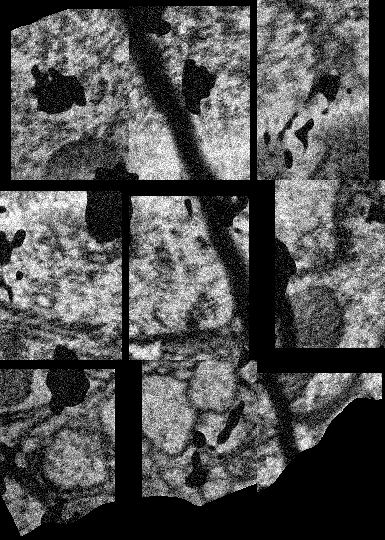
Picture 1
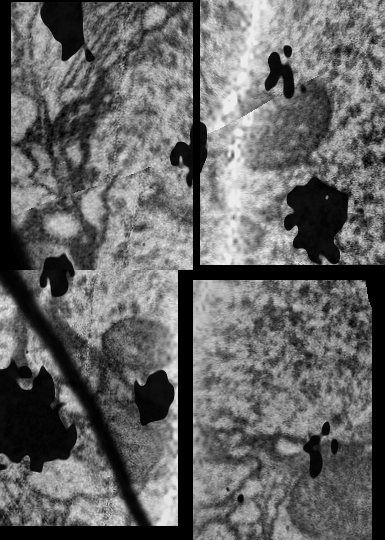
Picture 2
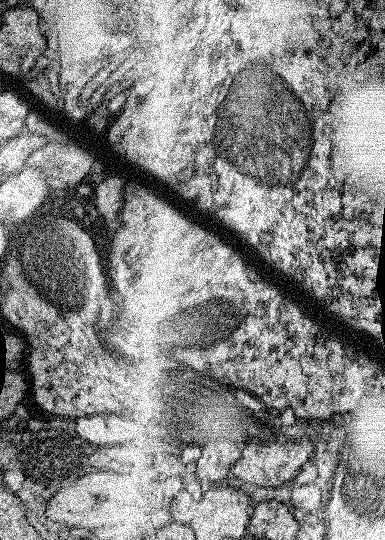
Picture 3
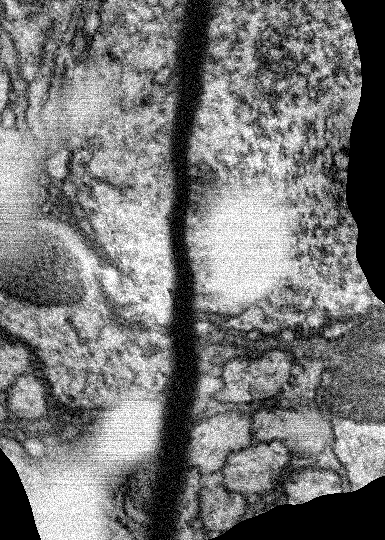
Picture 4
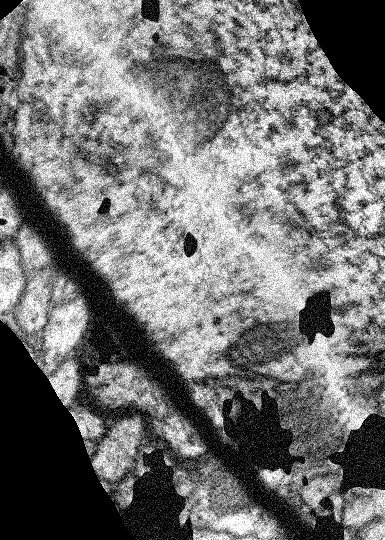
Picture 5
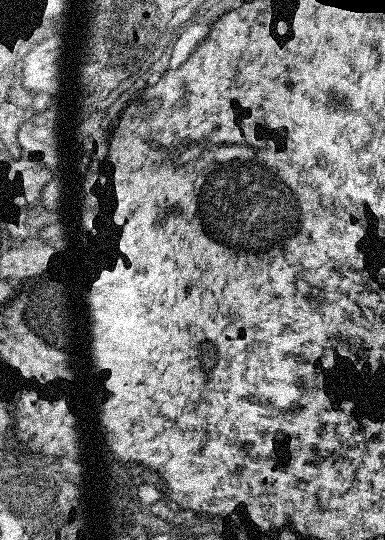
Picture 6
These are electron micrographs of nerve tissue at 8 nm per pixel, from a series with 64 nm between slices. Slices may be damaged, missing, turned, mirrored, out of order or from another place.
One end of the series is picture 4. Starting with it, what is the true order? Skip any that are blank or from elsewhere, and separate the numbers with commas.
4, 6, 1, 5, 3, 2

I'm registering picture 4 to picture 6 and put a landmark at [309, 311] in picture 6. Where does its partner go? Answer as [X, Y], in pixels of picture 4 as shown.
[263, 108]

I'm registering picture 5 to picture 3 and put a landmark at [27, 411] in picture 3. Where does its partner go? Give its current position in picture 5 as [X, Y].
[188, 470]

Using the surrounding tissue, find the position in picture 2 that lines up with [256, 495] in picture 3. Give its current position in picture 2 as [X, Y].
[201, 517]

